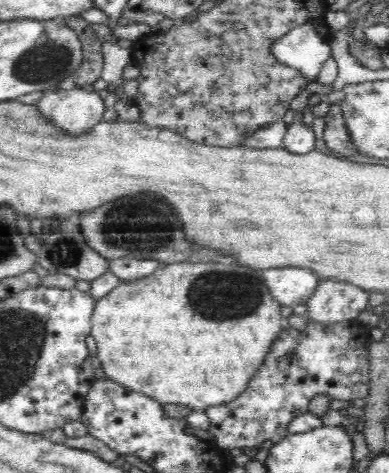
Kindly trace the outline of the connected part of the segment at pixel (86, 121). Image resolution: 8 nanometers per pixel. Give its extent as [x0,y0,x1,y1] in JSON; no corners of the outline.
[36,86,107,135]

